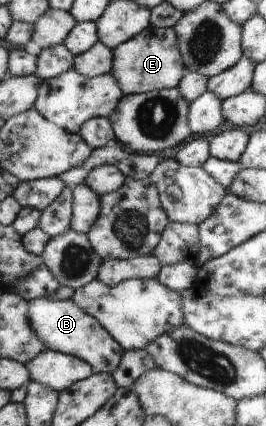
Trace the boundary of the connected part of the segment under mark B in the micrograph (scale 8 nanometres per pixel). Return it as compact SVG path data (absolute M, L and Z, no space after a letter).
M42 298L30 302L30 319L32 327L40 335L40 339L46 343L50 350L61 351L68 355L80 357L88 360L95 367L95 373L113 373L123 365L124 358L127 355L127 348L123 346L104 327L104 324L96 319L96 316L90 315L80 307L76 301Z

